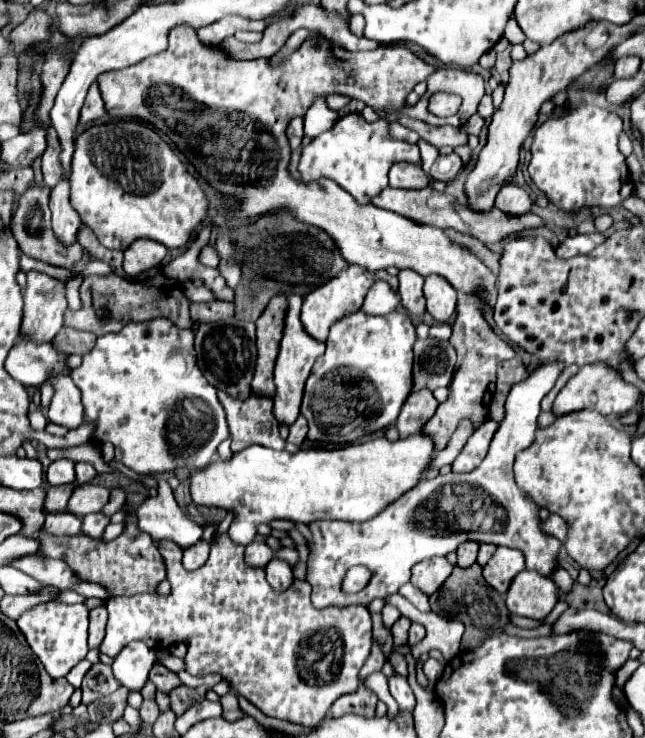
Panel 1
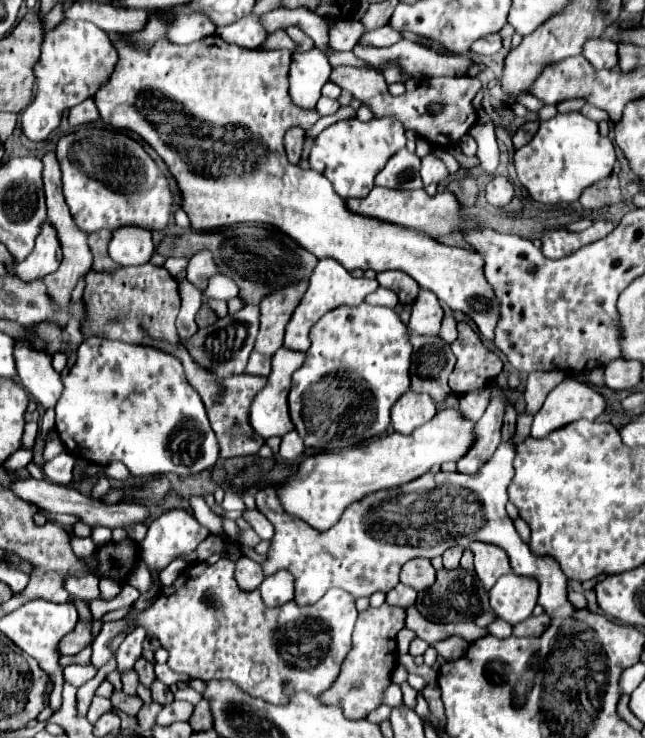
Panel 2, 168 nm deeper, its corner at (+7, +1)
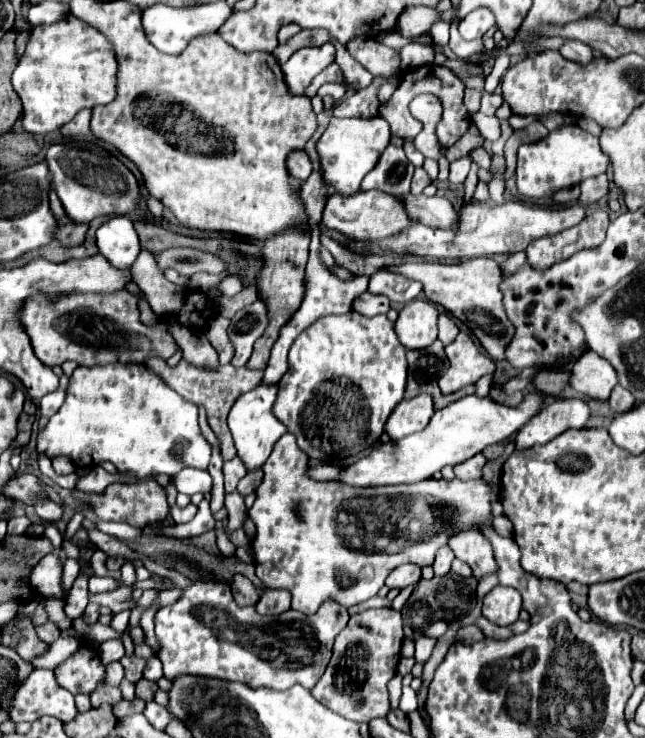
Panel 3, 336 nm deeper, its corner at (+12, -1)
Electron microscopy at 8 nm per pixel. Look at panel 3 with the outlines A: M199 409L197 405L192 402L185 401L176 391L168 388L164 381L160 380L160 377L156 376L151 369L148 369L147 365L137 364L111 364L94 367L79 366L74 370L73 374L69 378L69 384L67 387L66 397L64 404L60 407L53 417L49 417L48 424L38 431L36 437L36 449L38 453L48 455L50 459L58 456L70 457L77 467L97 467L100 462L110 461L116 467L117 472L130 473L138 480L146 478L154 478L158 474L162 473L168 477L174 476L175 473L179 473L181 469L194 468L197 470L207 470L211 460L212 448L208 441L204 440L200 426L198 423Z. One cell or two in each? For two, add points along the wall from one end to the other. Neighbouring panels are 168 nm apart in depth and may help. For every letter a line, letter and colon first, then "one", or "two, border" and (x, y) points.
A: one

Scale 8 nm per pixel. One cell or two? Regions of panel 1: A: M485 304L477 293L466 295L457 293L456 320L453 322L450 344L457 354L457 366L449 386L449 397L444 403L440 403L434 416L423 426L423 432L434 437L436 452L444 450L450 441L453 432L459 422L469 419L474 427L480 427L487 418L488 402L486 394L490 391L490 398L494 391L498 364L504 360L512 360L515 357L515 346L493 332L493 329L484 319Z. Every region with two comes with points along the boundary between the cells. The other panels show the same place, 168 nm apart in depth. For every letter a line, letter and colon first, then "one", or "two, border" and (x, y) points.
A: one

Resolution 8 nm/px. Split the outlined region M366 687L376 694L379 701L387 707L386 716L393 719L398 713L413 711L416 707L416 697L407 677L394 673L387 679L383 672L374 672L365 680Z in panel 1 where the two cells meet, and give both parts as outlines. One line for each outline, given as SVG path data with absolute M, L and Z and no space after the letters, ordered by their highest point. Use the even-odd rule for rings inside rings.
M379 670L374 672L365 680L366 687L369 690L372 690L376 694L376 697L379 701L382 701L387 707L386 716L389 719L393 719L399 713L398 703L392 694L390 694L390 687L388 686L389 679L384 676L383 672Z
M394 673L394 676L389 678L388 686L392 698L398 703L399 713L412 712L416 707L416 697L412 687L408 684L407 677Z

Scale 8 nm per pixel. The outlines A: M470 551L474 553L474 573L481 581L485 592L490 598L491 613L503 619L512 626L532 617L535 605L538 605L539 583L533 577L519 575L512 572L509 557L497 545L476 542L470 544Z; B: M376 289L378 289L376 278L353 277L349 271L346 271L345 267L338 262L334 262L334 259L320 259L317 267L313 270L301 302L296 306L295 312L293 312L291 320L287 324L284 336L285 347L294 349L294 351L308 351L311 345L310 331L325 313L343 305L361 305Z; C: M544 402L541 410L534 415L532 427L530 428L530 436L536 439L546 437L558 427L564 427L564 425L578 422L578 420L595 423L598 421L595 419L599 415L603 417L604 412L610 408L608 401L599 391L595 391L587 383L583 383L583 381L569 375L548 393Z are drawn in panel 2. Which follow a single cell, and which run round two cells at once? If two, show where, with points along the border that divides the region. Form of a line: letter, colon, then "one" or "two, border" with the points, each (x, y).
A: two, border (512, 572), (503, 574), (492, 585), (489, 592)
B: one
C: one

